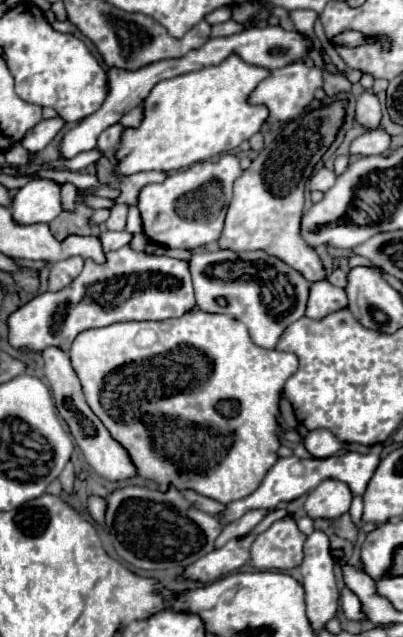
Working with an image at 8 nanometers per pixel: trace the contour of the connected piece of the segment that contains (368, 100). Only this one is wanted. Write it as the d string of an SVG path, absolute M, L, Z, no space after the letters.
M364 90L356 102L356 122L372 130L372 128L378 128L380 120L382 120L382 108L380 108L378 96L370 90Z

